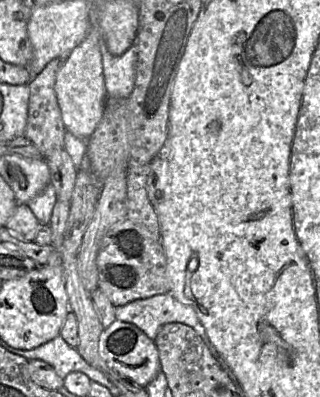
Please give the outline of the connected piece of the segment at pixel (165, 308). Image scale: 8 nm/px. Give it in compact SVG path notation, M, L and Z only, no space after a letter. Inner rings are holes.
M171 293L157 294L152 297L145 299L138 299L131 301L125 305L115 307L115 318L118 321L132 323L141 329L150 339L155 340L159 330L166 324L169 323L180 323L185 324L193 328L197 334L202 338L208 347L210 353L215 358L219 366L226 372L231 381L235 379L235 375L225 361L225 359L220 355L215 346L212 344L208 337L208 334L199 320L195 310L188 304L184 304L174 297Z

